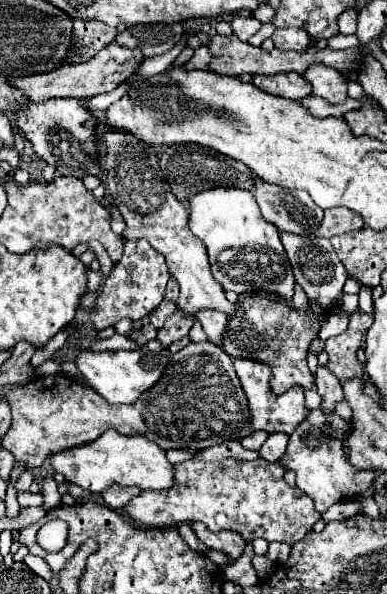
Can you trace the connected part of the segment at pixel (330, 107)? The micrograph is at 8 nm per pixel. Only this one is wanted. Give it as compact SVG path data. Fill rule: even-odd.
M307 96L307 98L301 100L301 104L307 108L307 112L315 118L327 118L327 116L337 116L339 118L339 116L347 114L349 110L359 108L363 102L365 102L365 98L363 100L351 100L349 98L345 104L329 104L327 100L321 100L317 96Z

